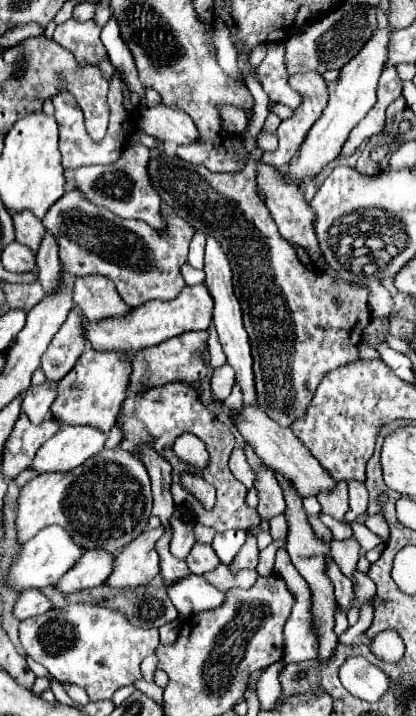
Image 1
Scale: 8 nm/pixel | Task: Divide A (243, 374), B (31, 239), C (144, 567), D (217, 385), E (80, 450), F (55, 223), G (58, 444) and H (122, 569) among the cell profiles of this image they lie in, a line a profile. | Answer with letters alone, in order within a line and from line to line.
A
B
C H
D
E G
F

